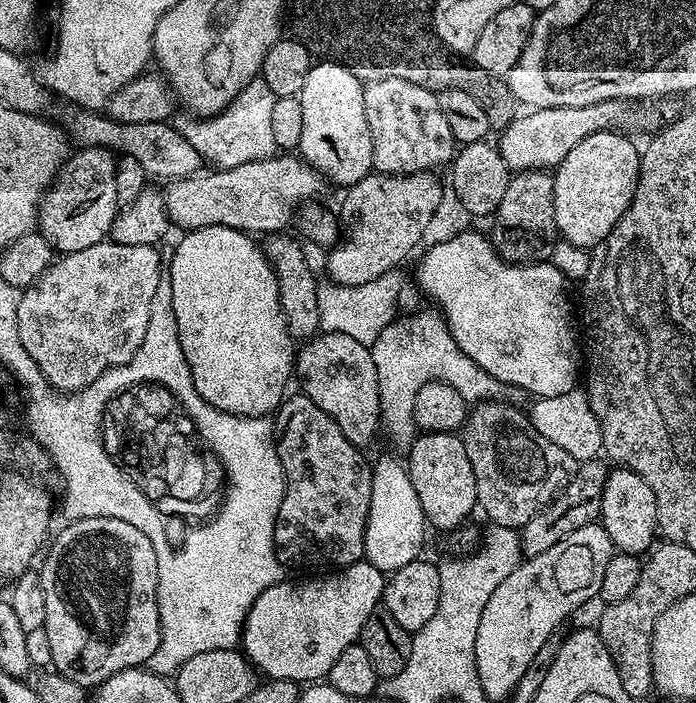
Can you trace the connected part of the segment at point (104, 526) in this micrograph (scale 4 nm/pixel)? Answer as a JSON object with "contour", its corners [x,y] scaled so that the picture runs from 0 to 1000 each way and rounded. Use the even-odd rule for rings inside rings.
{"contour":[[[125,734],[121,740],[105,740],[93,744],[93,751],[79,762],[68,781],[69,792],[63,804],[55,808],[60,841],[66,844],[66,909],[72,913],[72,936],[75,950],[88,956],[92,967],[103,967],[116,976],[136,976],[152,964],[174,956],[177,950],[198,950],[211,946],[213,937],[223,930],[230,917],[230,873],[227,871],[227,788],[221,788],[221,777],[216,777],[216,765],[204,760],[204,754],[187,748],[187,743],[175,743],[170,737],[141,737]]]}

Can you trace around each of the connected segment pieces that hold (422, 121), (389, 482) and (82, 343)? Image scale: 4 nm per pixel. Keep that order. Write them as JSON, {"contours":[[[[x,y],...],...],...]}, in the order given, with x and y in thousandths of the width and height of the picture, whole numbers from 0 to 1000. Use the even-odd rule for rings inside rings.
{"contours":[[[[555,111],[553,114],[537,114],[523,119],[523,144],[526,145],[526,174],[532,174],[532,196],[534,198],[534,238],[542,246],[555,250],[588,250],[596,245],[619,245],[632,242],[642,235],[652,220],[652,201],[647,191],[647,178],[642,176],[635,156],[629,151],[626,132],[616,125],[595,122],[595,117],[578,117],[578,111]]],[[[552,649],[534,660],[534,701],[532,731],[526,737],[523,761],[523,795],[530,797],[543,812],[562,817],[578,805],[595,799],[609,780],[612,741],[606,731],[606,714],[589,686],[589,674],[579,653]]],[[[159,340],[124,350],[124,356],[91,360],[50,401],[27,417],[26,481],[52,518],[52,529],[88,560],[116,558],[155,523],[168,523],[193,509],[210,481],[216,432],[227,411],[233,374],[224,350],[181,350]]]]}

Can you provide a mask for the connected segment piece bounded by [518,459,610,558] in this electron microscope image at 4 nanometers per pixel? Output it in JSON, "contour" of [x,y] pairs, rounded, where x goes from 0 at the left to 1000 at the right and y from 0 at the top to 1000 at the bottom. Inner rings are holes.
{"contour":[[[861,653],[838,656],[829,664],[828,671],[822,676],[822,684],[805,698],[805,704],[761,743],[756,743],[753,750],[746,752],[747,780],[754,792],[763,794],[773,788],[784,788],[790,777],[796,777],[807,765],[825,760],[843,745],[858,744],[862,733],[862,716],[865,714],[865,697],[871,691],[871,680],[876,670],[872,659],[862,660]]]}

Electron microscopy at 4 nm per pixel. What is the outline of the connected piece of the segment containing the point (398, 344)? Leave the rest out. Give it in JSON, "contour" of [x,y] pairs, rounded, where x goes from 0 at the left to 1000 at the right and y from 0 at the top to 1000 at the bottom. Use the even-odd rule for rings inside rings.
{"contour":[[[603,444],[598,450],[568,454],[533,491],[537,521],[543,526],[549,615],[576,640],[591,637],[592,627],[601,619],[595,600],[595,566],[599,565],[601,555],[619,542],[635,541],[638,546],[658,555],[672,575],[697,569],[736,572],[744,563],[736,546],[716,542],[665,502],[636,451],[622,444]]]}

